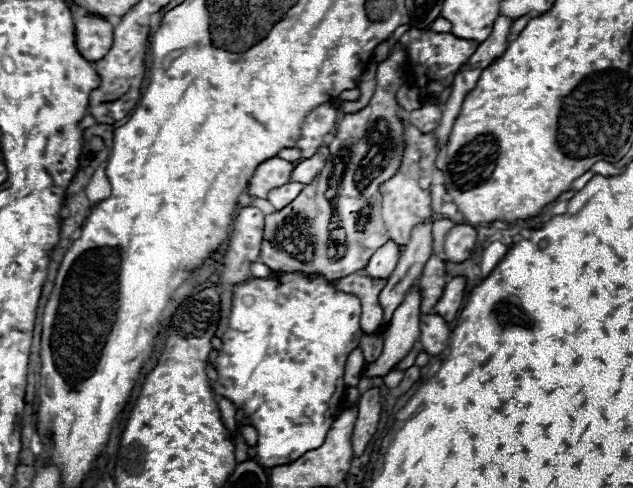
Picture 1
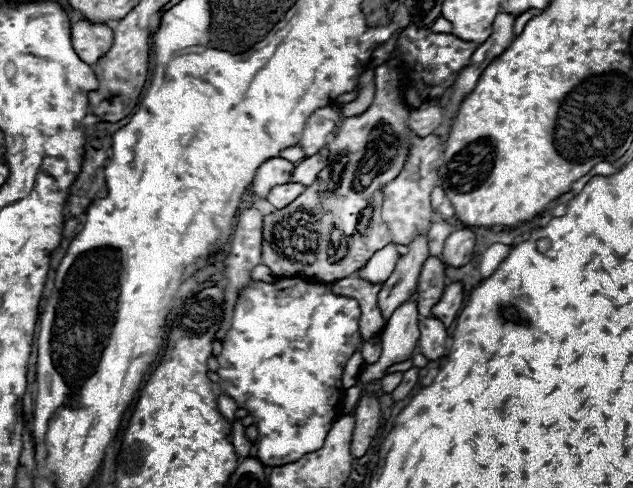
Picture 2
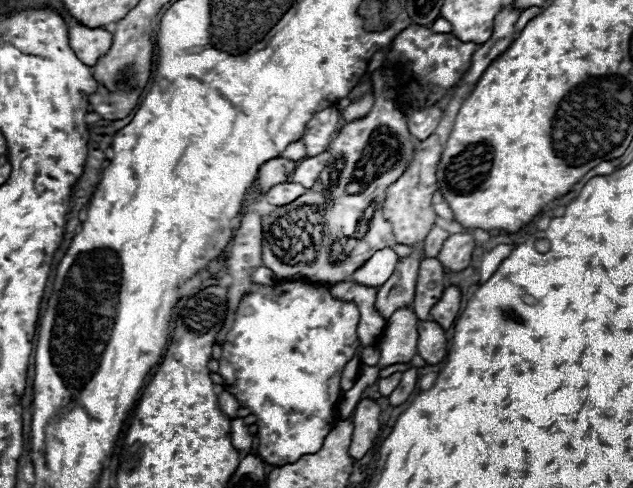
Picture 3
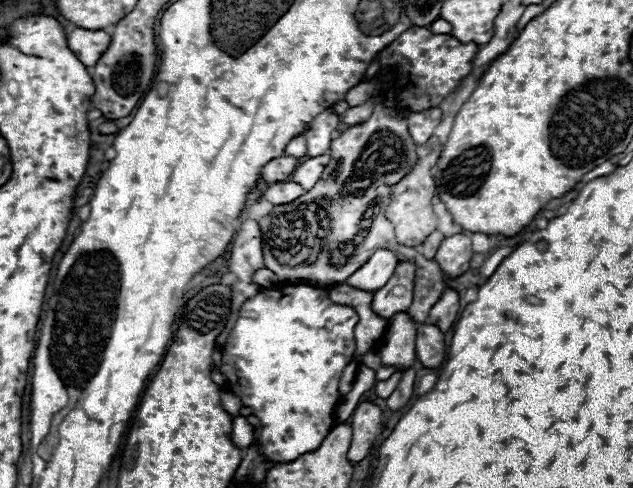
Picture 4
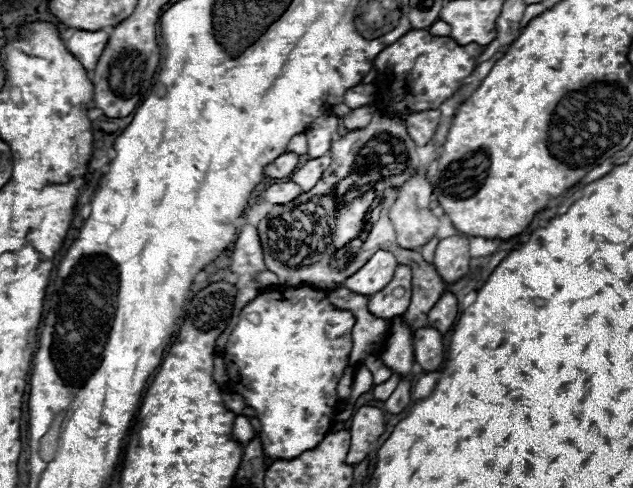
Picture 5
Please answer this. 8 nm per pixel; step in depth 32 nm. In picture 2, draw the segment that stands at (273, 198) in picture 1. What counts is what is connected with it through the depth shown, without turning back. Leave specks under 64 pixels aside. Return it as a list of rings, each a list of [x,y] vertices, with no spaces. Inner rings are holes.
[[[288,182],[288,184],[280,184],[280,186],[274,186],[266,200],[276,206],[276,208],[284,208],[288,206],[292,200],[296,200],[296,196],[300,196],[304,192],[304,186],[302,184],[296,184],[296,182]]]

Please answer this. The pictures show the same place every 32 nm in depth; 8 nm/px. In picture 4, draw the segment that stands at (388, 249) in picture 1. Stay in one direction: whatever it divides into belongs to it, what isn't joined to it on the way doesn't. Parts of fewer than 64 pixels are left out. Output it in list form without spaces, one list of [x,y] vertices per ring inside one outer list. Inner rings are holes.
[[[378,250],[360,270],[356,270],[346,280],[346,284],[354,286],[358,290],[364,290],[364,292],[376,292],[392,278],[396,264],[398,264],[398,260],[396,260],[394,252]]]

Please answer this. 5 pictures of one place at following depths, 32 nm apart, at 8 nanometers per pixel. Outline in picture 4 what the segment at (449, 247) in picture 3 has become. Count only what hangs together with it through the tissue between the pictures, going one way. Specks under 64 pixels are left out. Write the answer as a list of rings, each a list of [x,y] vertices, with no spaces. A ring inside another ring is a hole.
[[[454,234],[444,238],[434,256],[446,278],[462,276],[470,266],[470,258],[472,258],[472,242],[470,236],[466,234]]]

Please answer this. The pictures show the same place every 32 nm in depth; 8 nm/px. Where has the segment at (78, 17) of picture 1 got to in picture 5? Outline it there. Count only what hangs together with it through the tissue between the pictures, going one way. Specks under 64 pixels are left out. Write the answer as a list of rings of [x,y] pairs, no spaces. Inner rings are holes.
[[[74,30],[74,34],[66,42],[66,46],[68,46],[68,52],[76,60],[80,60],[84,70],[92,72],[92,68],[96,68],[96,64],[98,64],[98,58],[100,58],[106,42],[108,42],[108,34],[102,30],[96,30],[96,32]]]

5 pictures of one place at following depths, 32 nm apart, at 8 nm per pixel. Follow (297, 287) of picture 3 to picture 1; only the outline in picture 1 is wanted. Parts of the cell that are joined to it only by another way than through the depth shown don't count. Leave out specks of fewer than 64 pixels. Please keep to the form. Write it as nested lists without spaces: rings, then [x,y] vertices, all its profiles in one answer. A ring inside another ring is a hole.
[[[292,272],[292,274],[272,274],[270,280],[262,278],[252,278],[246,284],[236,286],[234,290],[234,302],[232,302],[232,314],[230,314],[230,326],[226,334],[222,336],[222,350],[216,358],[216,370],[218,370],[218,380],[214,382],[214,392],[218,396],[226,396],[236,404],[238,410],[244,410],[244,416],[250,418],[250,424],[258,430],[258,450],[254,460],[262,466],[282,466],[298,460],[302,454],[320,448],[324,442],[328,428],[336,420],[338,412],[342,410],[342,398],[346,394],[344,390],[344,366],[354,348],[360,346],[360,300],[356,296],[348,296],[344,292],[336,292],[334,284],[324,280],[322,276],[308,276],[304,272]]]

